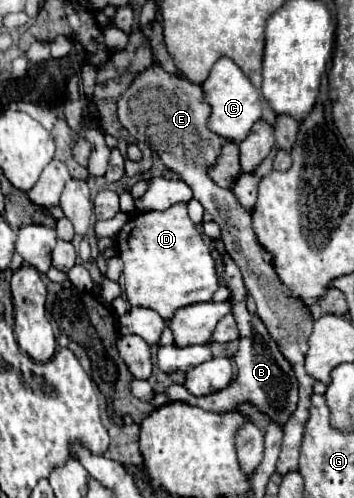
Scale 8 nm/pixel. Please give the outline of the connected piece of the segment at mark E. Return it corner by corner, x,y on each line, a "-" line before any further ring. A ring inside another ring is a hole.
153,63
145,71
141,71
135,81
129,85
129,89
123,93
123,97
117,101
119,105
119,121
121,125
137,139
147,143
161,161
175,171
191,189
193,197
205,207
205,211
211,213
213,221
221,227
221,239
225,243
227,253
233,257
237,267
243,273
247,293
257,303
257,315
267,325
267,331
279,345
285,359
293,365
297,383
299,383
299,403
289,421
285,423
285,437
277,461
277,475
285,477
291,471
297,471
297,459
299,459
299,447
303,441
305,421
309,417
309,399
313,395
313,379
305,373
305,351
307,351
307,339
313,329
313,315
311,311
301,303
301,299
291,297
289,289
281,285
277,279
277,273
271,263
263,259
263,247
259,245
253,227
251,227
251,215
239,205
237,197
231,189
217,187
205,173
209,165
215,163
221,145
225,139
215,135
207,129
207,117
209,117
209,105
203,101
203,89
191,81
187,81
183,75
167,73
161,65

